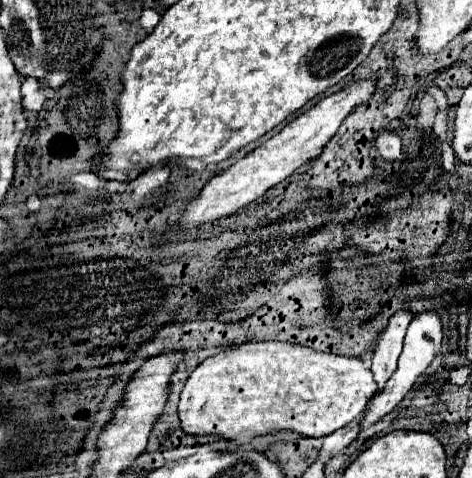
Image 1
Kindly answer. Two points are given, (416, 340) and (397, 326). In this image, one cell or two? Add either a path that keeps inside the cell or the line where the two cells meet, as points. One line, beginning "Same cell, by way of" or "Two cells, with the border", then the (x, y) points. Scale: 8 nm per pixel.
Two cells, with the border (376, 394), (385, 390), (387, 381), (391, 378), (391, 375), (394, 375), (398, 367), (398, 360), (403, 350), (406, 332), (414, 316)

